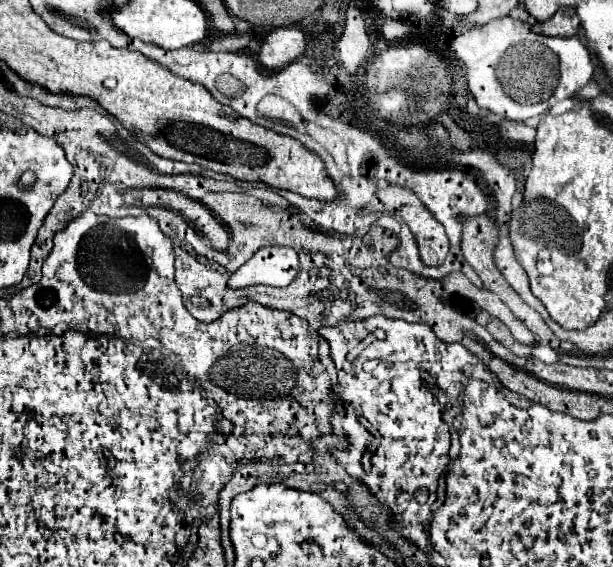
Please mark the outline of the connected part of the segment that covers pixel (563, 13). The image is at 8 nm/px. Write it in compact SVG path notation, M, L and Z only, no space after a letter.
M560 9L554 17L550 17L548 21L536 23L530 29L534 33L540 35L548 35L548 37L572 37L578 33L580 27L580 19L576 15L574 9Z

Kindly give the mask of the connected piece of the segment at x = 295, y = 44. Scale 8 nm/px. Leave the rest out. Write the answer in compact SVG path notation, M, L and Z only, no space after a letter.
M278 27L270 31L260 47L258 63L266 71L278 71L304 53L306 39L298 27Z

